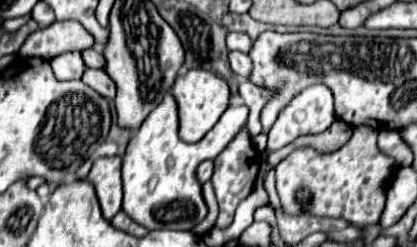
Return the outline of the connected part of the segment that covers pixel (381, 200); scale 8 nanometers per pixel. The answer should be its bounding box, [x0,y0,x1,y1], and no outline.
[277,127,397,229]

